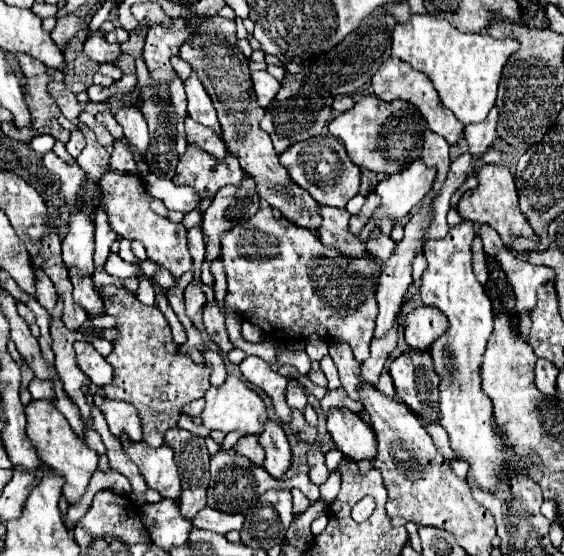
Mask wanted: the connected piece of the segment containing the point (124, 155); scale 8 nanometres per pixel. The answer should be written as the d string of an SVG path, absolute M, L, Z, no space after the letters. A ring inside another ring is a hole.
M124 138L114 140L114 152L110 158L110 168L114 168L116 172L130 172L136 174L136 162L132 160L132 154L128 150L128 146L122 144Z

